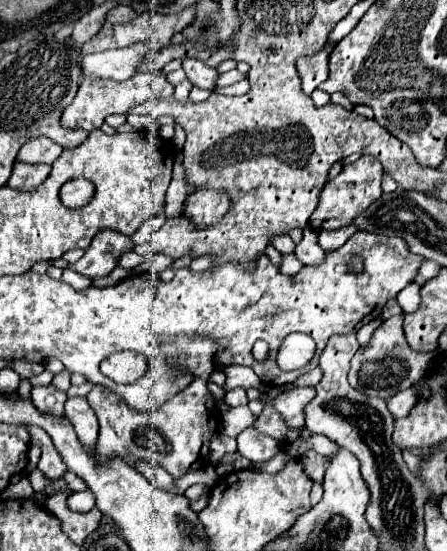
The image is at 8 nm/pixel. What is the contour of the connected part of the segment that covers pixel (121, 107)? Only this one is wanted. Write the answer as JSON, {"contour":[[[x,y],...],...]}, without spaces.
{"contour":[[[138,72],[132,78],[124,82],[116,80],[100,80],[100,78],[84,78],[84,82],[78,88],[78,94],[74,96],[72,104],[64,108],[60,124],[64,128],[80,128],[80,130],[96,130],[104,124],[106,116],[112,114],[128,114],[132,106],[138,106],[146,102],[148,98],[170,98],[174,94],[174,86],[166,80],[162,72]]]}

